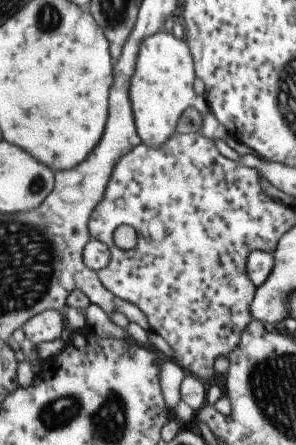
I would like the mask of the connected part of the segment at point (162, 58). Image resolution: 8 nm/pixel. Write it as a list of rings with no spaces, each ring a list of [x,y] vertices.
[[[162,27],[159,32],[139,42],[127,96],[141,144],[149,148],[161,148],[175,132],[175,124],[185,108],[195,108],[199,113],[209,110],[204,97],[195,95],[193,91],[193,72],[193,60],[183,38],[175,38]]]

